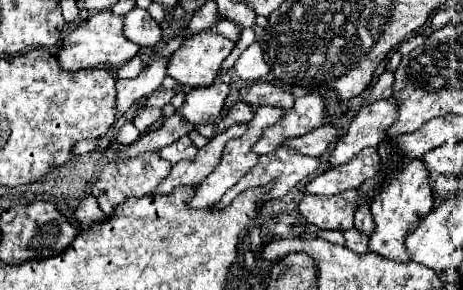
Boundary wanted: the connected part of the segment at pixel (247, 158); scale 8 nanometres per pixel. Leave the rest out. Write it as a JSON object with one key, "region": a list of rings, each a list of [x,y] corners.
{"region":[[[259,106],[259,108],[255,110],[255,116],[247,122],[247,132],[245,132],[243,136],[239,136],[239,138],[231,138],[231,140],[225,144],[223,158],[221,158],[221,162],[217,164],[217,170],[213,170],[213,172],[201,182],[199,190],[197,190],[195,196],[187,202],[187,206],[193,208],[193,210],[201,210],[201,208],[209,208],[209,206],[213,206],[215,202],[219,202],[219,200],[223,198],[223,194],[225,194],[231,186],[235,186],[235,184],[257,164],[257,158],[259,158],[259,156],[253,154],[251,148],[253,148],[253,144],[261,138],[261,130],[265,130],[265,126],[271,126],[273,122],[277,122],[277,118],[281,118],[283,112],[285,112],[285,110],[269,110],[269,106]]]}

